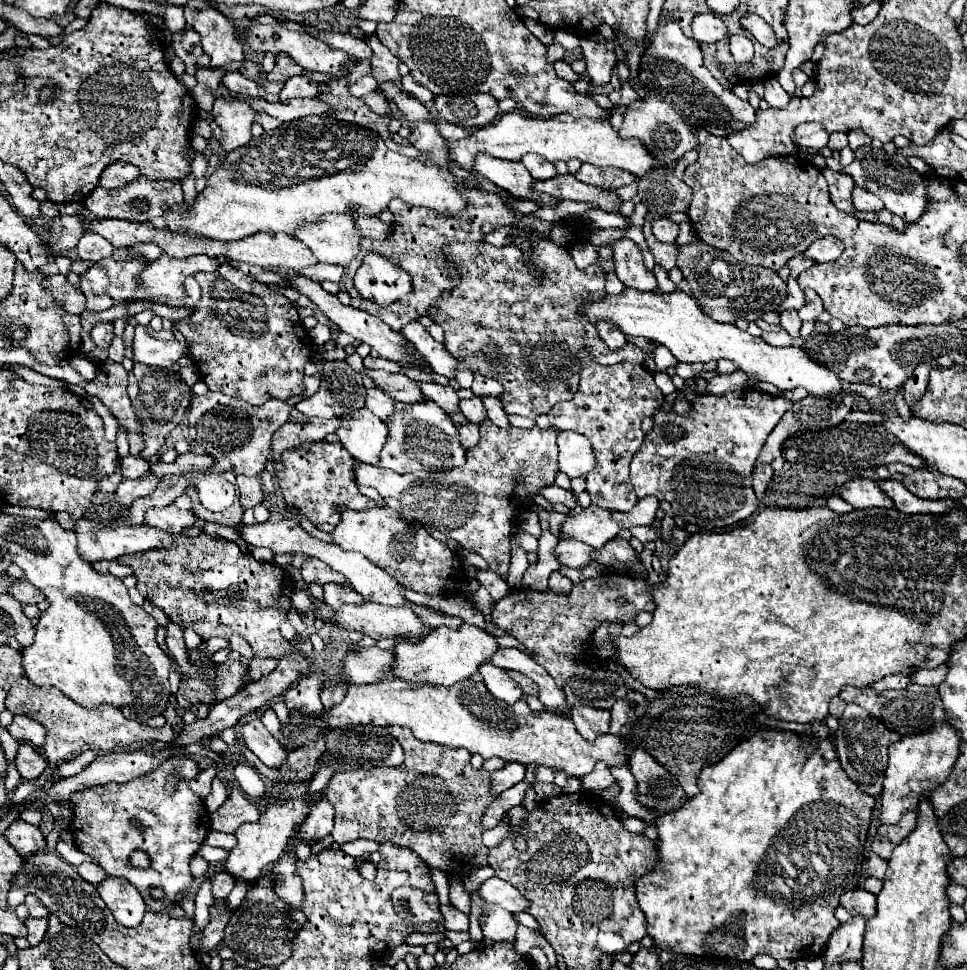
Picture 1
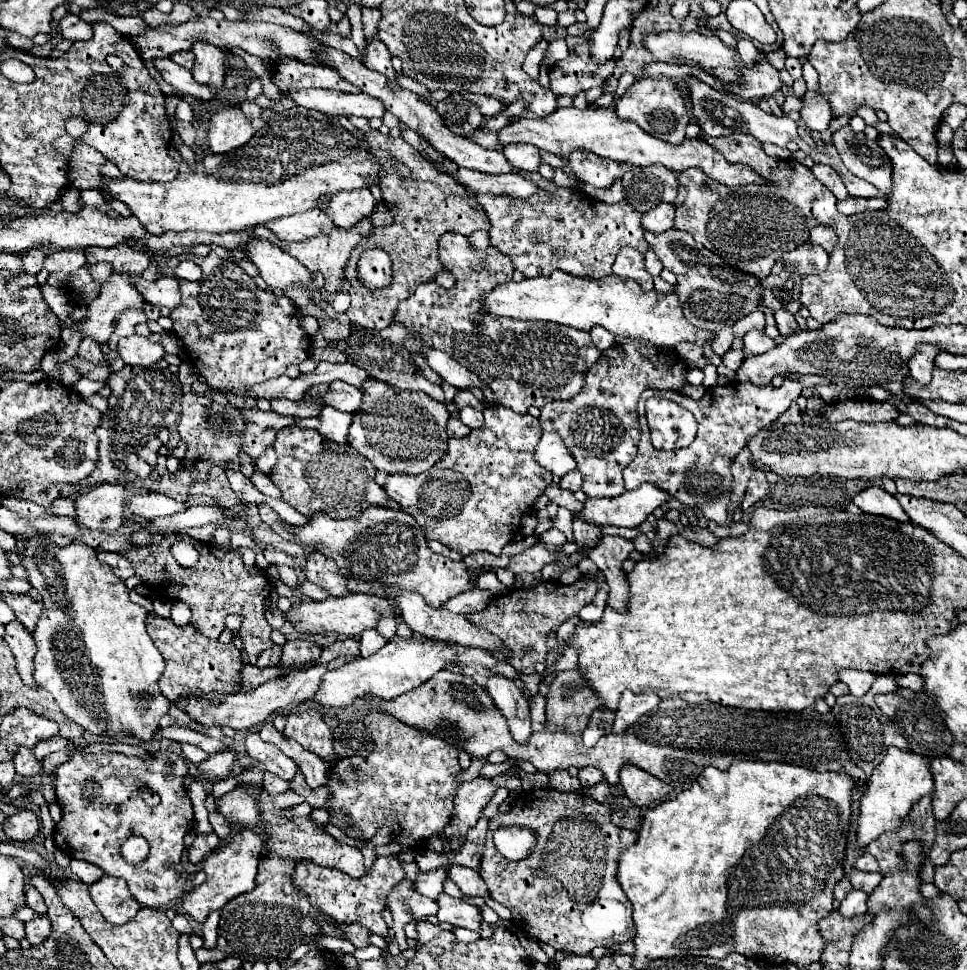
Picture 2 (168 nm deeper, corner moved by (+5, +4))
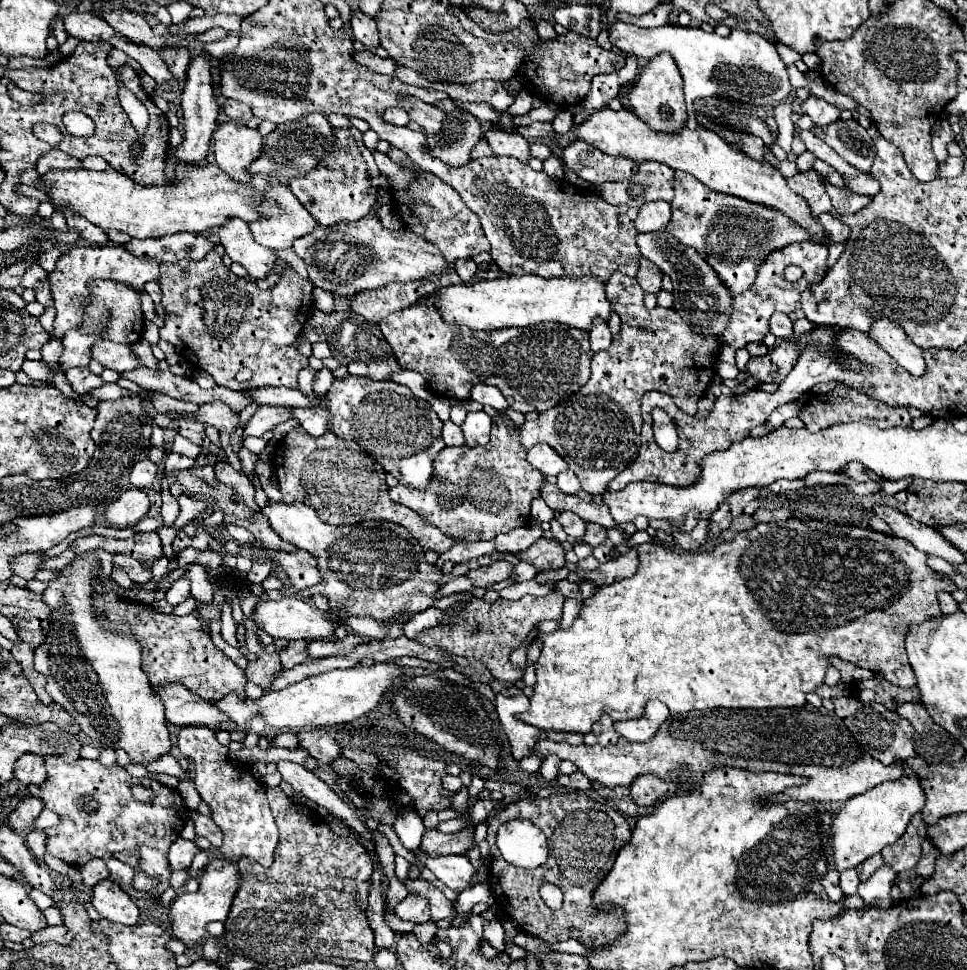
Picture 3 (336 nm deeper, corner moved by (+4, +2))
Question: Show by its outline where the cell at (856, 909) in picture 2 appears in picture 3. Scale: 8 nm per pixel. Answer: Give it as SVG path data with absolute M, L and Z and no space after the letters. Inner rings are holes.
M882 865L868 881L858 885L858 893L868 905L880 909L888 909L894 904L890 895L890 889L894 884L896 872L888 865Z

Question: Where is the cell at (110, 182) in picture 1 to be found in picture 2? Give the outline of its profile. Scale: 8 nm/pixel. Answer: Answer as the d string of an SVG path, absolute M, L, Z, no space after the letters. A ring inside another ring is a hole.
M77 143L73 155L69 159L69 181L75 189L97 189L101 181L101 165L107 163L107 157L101 155L97 149Z

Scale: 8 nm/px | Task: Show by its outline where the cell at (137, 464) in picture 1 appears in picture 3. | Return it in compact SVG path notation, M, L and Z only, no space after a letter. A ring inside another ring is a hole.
M144 459L144 461L138 461L130 473L130 483L138 489L146 489L152 485L156 477L156 465L150 461L150 459Z

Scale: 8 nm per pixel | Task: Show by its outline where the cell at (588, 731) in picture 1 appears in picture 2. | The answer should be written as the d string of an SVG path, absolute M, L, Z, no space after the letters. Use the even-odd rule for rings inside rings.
M597 709L597 711L593 711L593 715L591 715L591 719L589 719L589 725L587 725L585 731L581 733L583 743L585 743L587 747L593 747L599 737L611 733L613 719L615 719L615 711L611 711L611 709Z

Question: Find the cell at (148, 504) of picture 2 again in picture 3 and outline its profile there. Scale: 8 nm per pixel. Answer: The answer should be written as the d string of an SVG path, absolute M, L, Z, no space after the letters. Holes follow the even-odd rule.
M140 489L124 491L104 511L104 519L112 527L134 527L148 513L148 495Z

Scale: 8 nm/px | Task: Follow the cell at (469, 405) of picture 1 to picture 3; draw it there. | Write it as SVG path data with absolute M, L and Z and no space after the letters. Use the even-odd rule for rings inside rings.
M484 411L468 413L466 421L462 423L462 433L464 433L464 443L468 447L478 447L486 445L490 441L490 429L492 429L492 419Z

